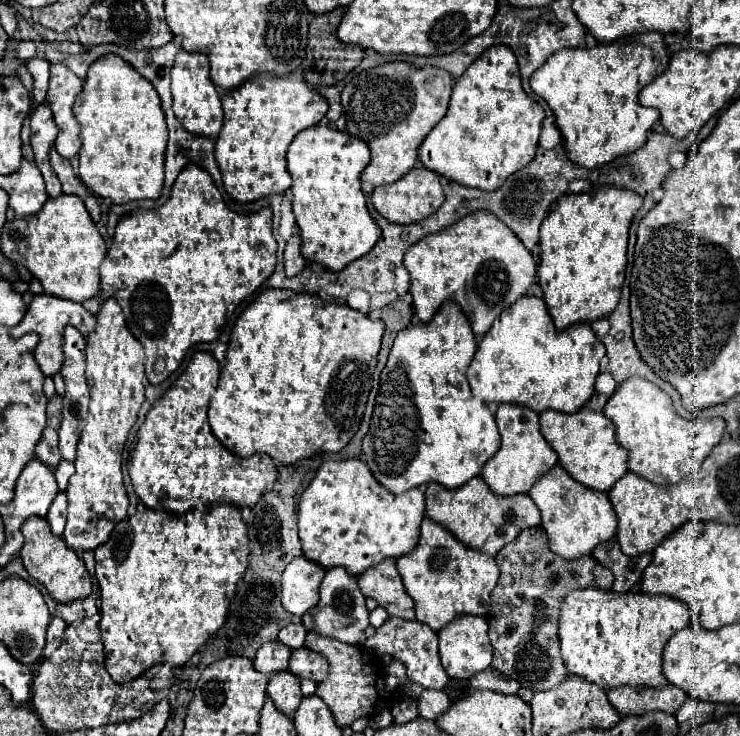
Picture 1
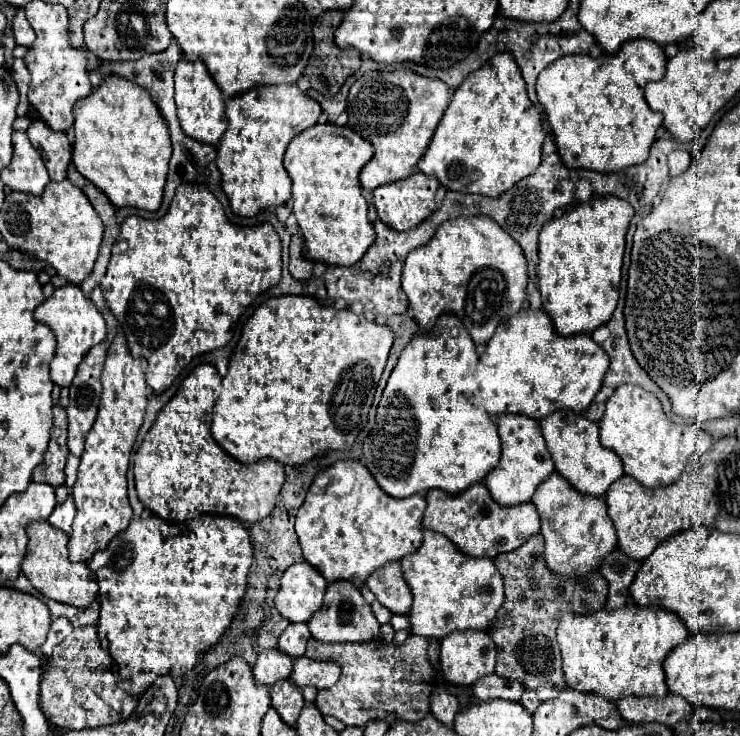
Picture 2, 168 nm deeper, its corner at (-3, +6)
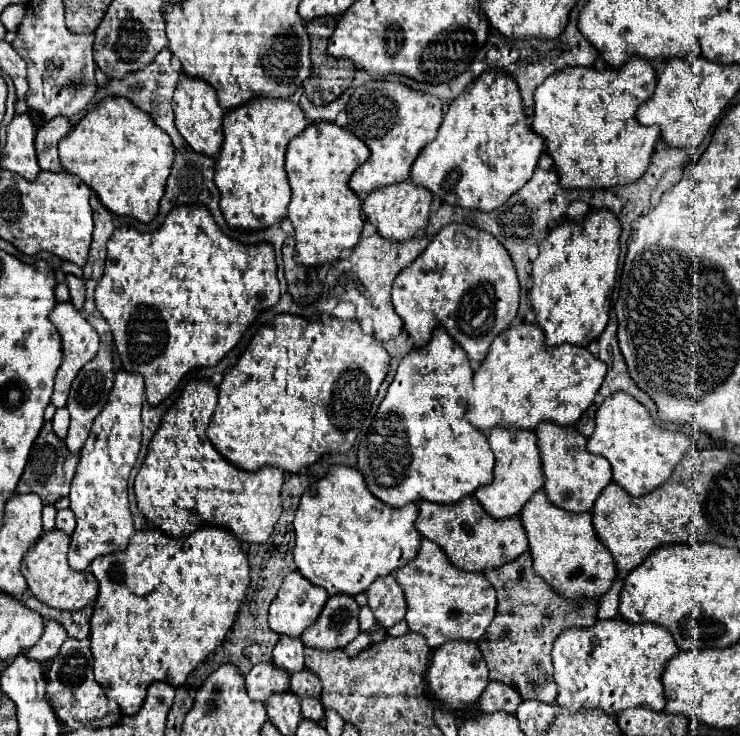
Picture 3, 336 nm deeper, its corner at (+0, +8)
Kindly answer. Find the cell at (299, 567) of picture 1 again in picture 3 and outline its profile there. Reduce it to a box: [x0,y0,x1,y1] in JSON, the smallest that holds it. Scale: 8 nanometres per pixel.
[269,571,329,635]

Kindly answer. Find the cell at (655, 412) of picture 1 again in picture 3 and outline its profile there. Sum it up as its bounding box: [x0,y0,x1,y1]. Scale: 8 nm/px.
[587,393,693,497]

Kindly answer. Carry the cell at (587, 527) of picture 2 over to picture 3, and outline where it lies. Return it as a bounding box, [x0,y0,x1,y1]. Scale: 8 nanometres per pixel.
[521,489,617,599]

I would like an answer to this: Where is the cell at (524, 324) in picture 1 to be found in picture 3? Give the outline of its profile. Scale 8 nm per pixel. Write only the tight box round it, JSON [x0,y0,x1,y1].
[467,321,607,433]

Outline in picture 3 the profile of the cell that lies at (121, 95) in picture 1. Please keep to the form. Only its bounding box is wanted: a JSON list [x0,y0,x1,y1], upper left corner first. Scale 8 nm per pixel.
[59,97,173,223]

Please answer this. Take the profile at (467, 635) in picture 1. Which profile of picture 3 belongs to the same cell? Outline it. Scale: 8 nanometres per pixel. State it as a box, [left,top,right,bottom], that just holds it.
[427,641,489,709]

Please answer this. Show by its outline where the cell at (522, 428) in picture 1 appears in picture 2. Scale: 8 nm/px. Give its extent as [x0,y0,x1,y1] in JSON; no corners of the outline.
[484,415,554,505]

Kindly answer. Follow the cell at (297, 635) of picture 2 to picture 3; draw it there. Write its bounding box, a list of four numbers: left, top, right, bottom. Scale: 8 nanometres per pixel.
[273,635,305,673]

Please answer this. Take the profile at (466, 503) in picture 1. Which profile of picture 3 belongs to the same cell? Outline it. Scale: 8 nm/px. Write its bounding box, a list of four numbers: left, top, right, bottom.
[415,495,529,571]

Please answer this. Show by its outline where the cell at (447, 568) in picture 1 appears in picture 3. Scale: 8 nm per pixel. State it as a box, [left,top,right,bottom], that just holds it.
[395,537,497,649]

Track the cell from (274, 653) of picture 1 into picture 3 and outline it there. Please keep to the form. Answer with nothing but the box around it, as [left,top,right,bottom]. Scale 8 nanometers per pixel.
[247,663,289,701]

